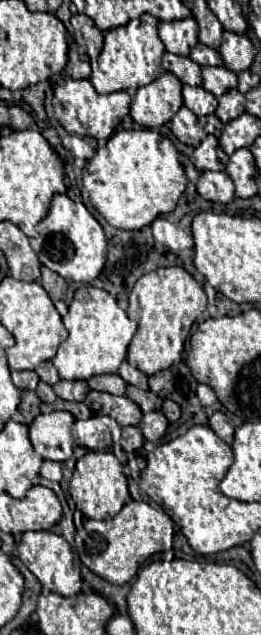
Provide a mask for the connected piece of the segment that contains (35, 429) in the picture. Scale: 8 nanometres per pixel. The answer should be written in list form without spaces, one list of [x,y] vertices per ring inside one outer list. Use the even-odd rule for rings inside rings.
[[[64,410],[36,416],[30,424],[30,440],[34,450],[44,460],[68,460],[74,450],[74,438],[70,432],[72,424],[74,416]]]

